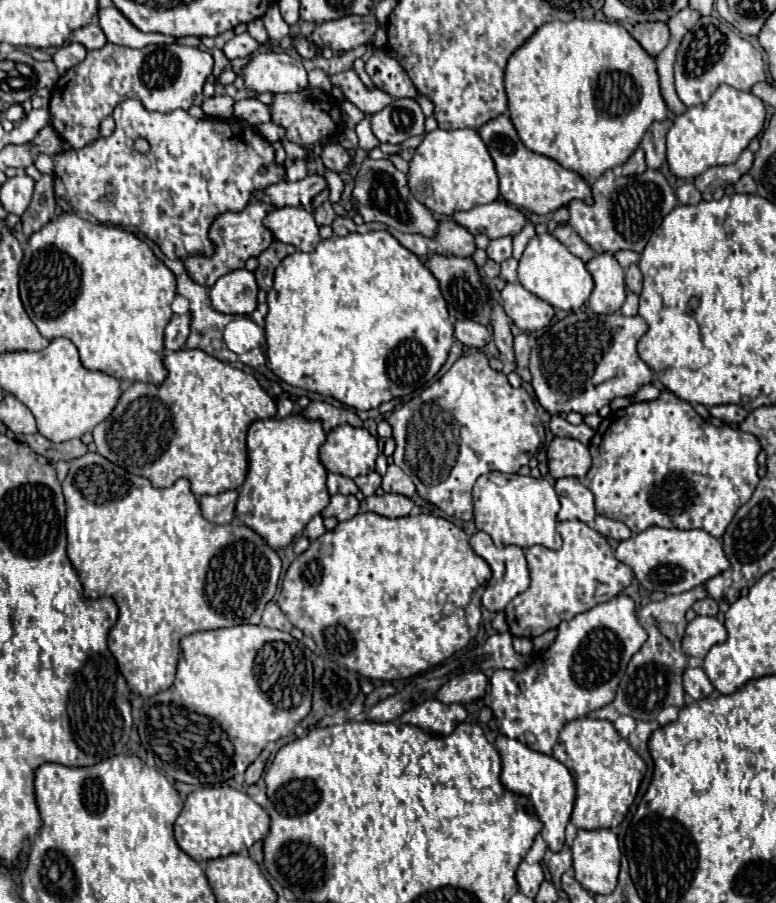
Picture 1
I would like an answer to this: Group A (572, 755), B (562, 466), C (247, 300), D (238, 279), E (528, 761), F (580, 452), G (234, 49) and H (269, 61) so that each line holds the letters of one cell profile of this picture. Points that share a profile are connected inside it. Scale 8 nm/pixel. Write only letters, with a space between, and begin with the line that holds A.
A
B F
C D
E
G
H

